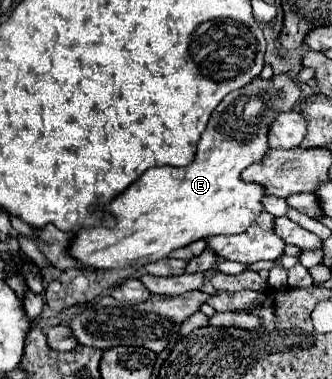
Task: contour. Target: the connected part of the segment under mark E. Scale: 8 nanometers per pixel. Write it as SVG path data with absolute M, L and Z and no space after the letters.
M279 75L271 77L269 81L263 79L253 79L249 85L243 89L237 89L229 93L219 107L213 111L207 129L201 135L201 141L195 151L193 163L185 167L153 167L145 171L135 183L131 183L119 197L115 197L111 203L103 205L101 209L105 213L111 213L115 217L115 225L97 225L97 227L83 227L73 235L73 241L67 249L67 253L87 265L91 271L109 271L109 269L123 269L123 267L133 267L139 269L151 261L165 259L171 251L185 247L193 241L205 239L209 235L235 235L243 233L251 221L263 211L261 199L263 199L263 187L255 183L245 183L241 181L241 171L255 163L261 161L261 157L267 151L267 125L271 123L271 117L275 113L295 109L301 101L301 91L291 75Z

